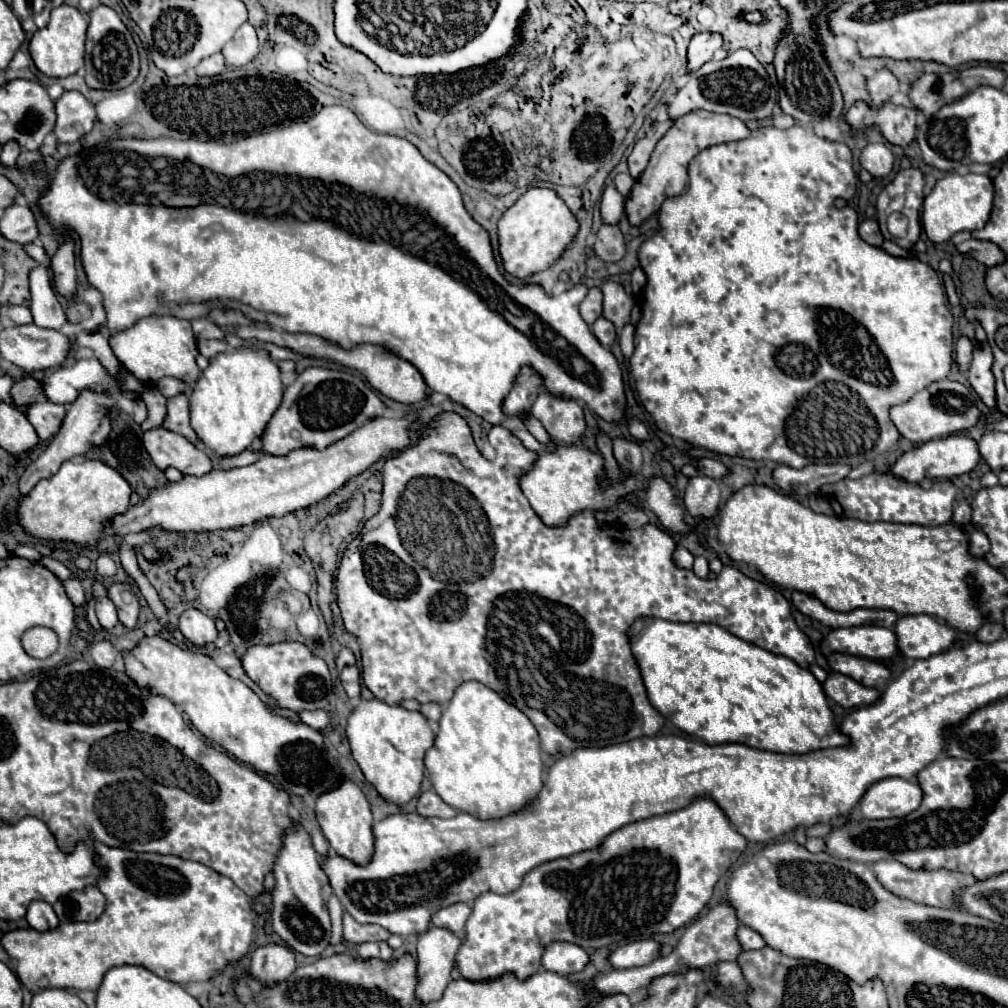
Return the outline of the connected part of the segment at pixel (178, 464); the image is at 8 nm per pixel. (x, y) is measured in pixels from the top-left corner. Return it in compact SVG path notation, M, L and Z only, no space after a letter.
M162 426L144 432L144 446L160 470L174 466L190 476L204 476L212 470L212 460L206 452L198 450L188 438L168 432Z

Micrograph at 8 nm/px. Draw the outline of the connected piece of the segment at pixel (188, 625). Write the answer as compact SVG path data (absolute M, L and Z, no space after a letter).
M196 608L182 612L182 616L178 618L178 628L184 634L184 638L196 646L210 644L218 636L214 620Z

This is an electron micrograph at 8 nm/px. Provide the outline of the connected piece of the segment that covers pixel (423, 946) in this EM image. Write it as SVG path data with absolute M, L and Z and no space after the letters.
M428 928L418 936L416 944L416 998L420 1002L436 1002L442 998L450 972L454 968L456 952L462 944L462 938L446 928Z

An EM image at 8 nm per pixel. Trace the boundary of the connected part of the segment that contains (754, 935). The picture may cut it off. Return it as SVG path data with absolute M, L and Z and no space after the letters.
M738 926L736 938L738 938L742 950L758 950L758 948L766 946L764 938L758 932L754 932L752 928L748 928L748 926Z

